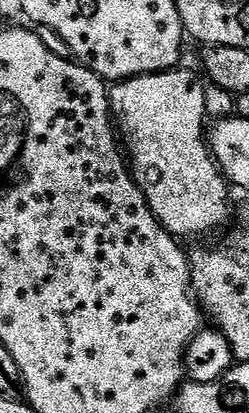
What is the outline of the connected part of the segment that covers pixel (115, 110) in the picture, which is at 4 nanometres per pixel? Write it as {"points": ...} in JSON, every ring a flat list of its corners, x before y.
{"points":[[177,68,174,70,164,70,161,74,143,74,137,78,125,78,123,82,115,83,110,90,114,126,118,131,119,137,122,139,122,146,126,151,127,161,130,163,132,178,146,196,148,207,152,209,154,216,171,234,175,234,177,239,180,240,185,240,184,238,196,238,199,234,208,234,211,230,218,229,219,226,225,225,224,227,227,227,230,222,230,214,228,218,228,190,230,191,230,183,228,179,220,173,220,167,217,166,216,159,212,156,210,142,206,137,206,122,204,126,204,113,208,110,208,98,204,95,206,82,199,73,196,75,194,71,184,69,185,68]]}

